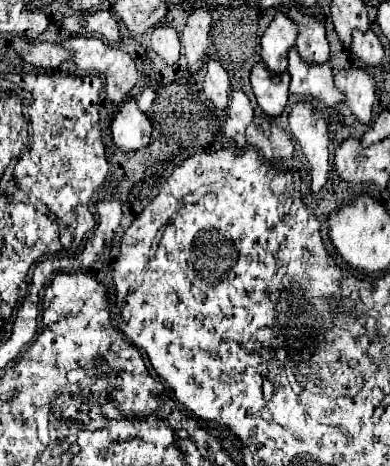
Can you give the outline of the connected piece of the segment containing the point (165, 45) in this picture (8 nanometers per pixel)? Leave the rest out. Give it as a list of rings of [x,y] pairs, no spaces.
[[[158,26],[152,32],[152,48],[156,50],[158,56],[166,60],[166,64],[174,64],[180,58],[180,40],[174,28],[168,26]]]

